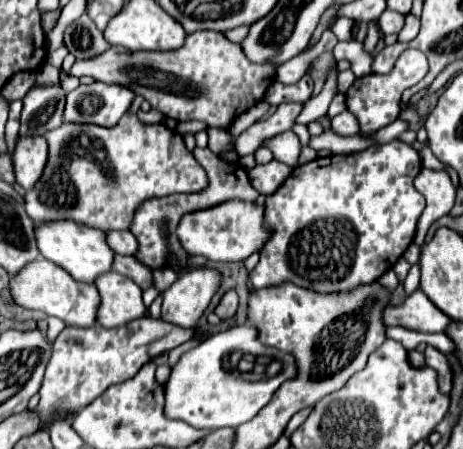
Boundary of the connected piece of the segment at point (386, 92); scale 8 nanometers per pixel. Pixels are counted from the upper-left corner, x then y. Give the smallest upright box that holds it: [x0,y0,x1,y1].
[346,49,428,137]

